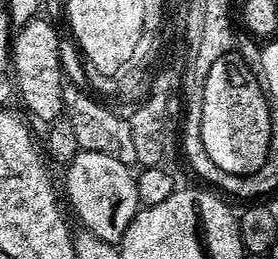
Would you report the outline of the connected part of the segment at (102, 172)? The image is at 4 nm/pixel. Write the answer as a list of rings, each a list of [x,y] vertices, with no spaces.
[[[81,150],[65,166],[66,197],[78,216],[83,230],[96,239],[104,239],[111,243],[121,242],[124,231],[128,231],[128,223],[132,223],[140,208],[136,195],[135,174],[131,166],[120,159],[100,151]]]

